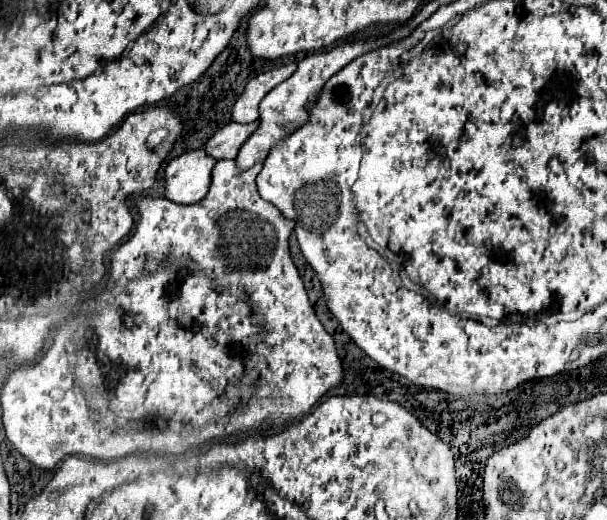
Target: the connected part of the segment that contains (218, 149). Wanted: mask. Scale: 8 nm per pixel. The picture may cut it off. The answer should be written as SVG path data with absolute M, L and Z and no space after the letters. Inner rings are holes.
M254 121L252 125L242 125L242 123L226 123L224 127L220 127L204 145L206 155L214 157L216 161L220 159L236 159L242 143L256 131L258 121Z

